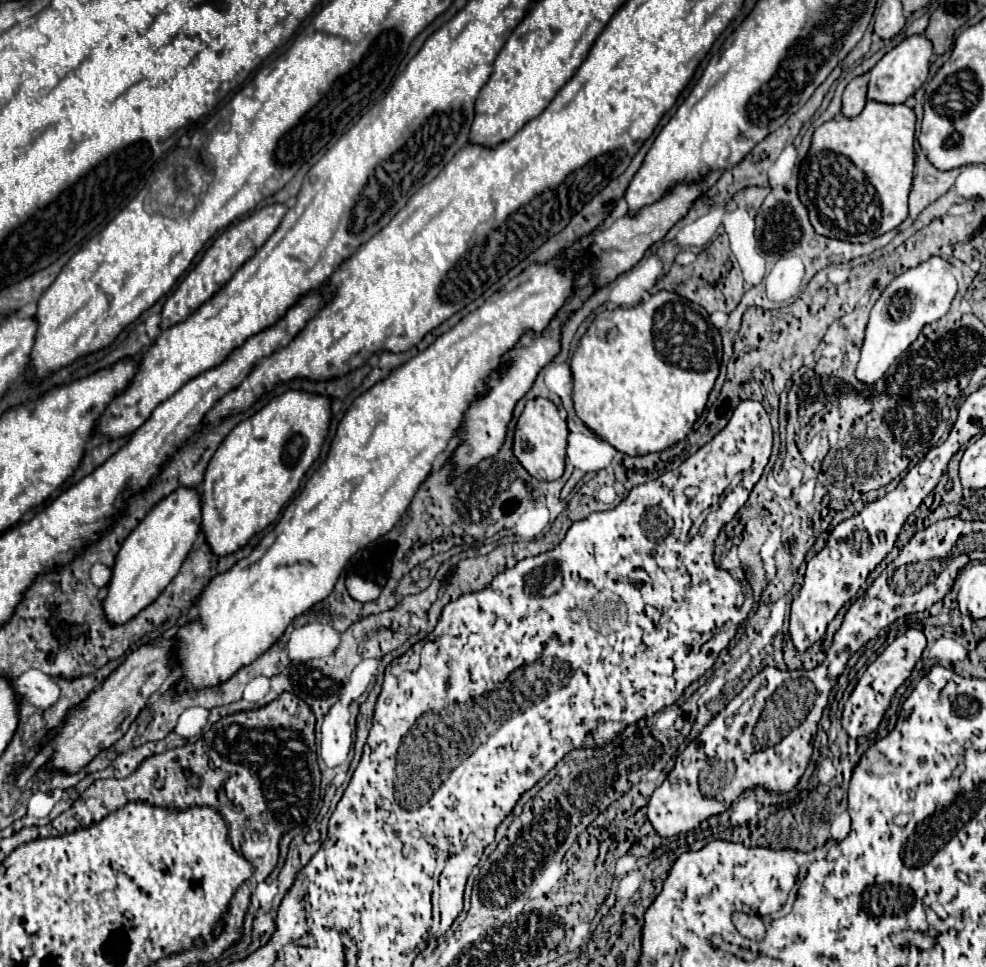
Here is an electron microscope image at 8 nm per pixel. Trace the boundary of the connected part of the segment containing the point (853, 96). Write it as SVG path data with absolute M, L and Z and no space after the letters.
M858 76L846 86L842 94L842 114L846 118L854 118L862 112L866 104L866 86L868 86L866 76Z

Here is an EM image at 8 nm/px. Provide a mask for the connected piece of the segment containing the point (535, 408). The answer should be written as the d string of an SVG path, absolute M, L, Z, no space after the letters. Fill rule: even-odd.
M546 398L528 400L514 432L514 452L520 464L538 480L558 480L564 474L564 458L566 458L566 438L568 426L560 418L554 402Z

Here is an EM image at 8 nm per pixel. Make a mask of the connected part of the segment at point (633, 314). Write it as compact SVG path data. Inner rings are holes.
M660 290L632 308L600 312L588 326L570 364L574 374L576 416L602 440L628 456L660 452L684 440L704 412L722 362L722 340L708 312L674 292Z

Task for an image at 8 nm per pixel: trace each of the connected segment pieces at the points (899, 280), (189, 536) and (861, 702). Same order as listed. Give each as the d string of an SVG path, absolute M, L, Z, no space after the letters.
M932 256L916 268L910 268L896 276L870 310L856 378L866 384L874 384L876 380L880 380L884 372L890 368L890 364L918 338L920 330L928 322L936 322L948 312L956 290L958 282L954 278L954 270L940 256Z
M178 488L166 498L162 498L146 518L132 530L124 540L116 564L112 568L112 580L108 586L108 596L104 600L104 612L108 622L124 624L136 612L144 610L156 596L170 584L172 576L180 570L184 556L188 556L192 544L198 538L202 522L202 496L194 488Z
M908 630L906 634L898 636L864 672L860 682L856 684L854 692L850 694L848 702L842 710L842 728L844 730L860 730L860 736L868 736L878 728L888 710L894 692L904 684L904 680L912 674L916 662L920 660L926 648L926 636L920 630Z

